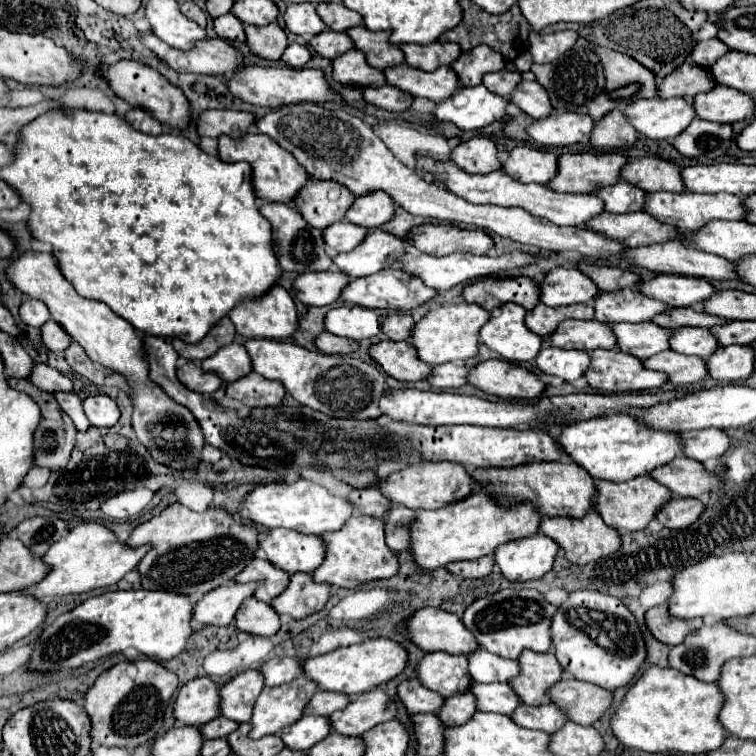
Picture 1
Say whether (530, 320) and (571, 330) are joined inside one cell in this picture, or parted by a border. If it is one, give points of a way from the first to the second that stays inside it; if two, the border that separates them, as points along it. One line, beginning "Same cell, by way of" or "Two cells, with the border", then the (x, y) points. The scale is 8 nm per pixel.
Two cells, with the border (545, 339), (547, 337), (550, 337), (557, 330), (557, 327), (563, 321), (573, 319), (591, 320), (596, 318)

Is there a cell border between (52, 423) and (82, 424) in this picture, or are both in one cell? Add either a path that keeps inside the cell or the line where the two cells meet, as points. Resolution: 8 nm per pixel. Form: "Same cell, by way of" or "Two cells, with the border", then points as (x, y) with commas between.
Two cells, with the border (55, 394), (57, 403), (61, 406), (64, 414), (67, 414), (73, 420), (78, 432)

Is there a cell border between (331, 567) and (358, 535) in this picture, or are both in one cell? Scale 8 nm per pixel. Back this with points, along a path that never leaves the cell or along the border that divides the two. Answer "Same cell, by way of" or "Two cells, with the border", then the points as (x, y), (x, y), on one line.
Same cell, by way of (338, 565), (344, 538)

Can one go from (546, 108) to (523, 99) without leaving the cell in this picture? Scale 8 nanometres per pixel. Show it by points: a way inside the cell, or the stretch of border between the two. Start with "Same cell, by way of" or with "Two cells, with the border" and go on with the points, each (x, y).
Same cell, by way of (534, 106)

